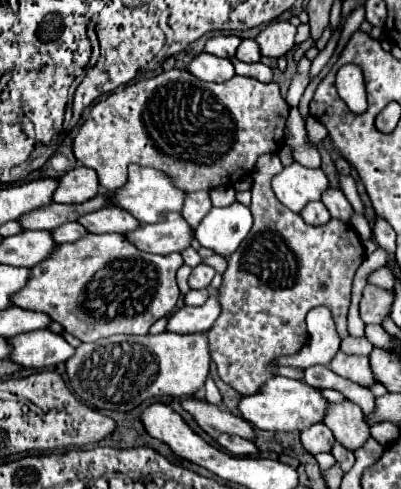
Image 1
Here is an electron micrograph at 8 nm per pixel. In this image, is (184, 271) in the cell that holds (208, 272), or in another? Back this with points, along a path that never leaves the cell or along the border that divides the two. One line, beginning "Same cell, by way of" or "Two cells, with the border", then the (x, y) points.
Two cells, with the border (191, 290), (190, 286), (188, 285), (188, 279), (190, 273), (192, 272), (192, 268)

